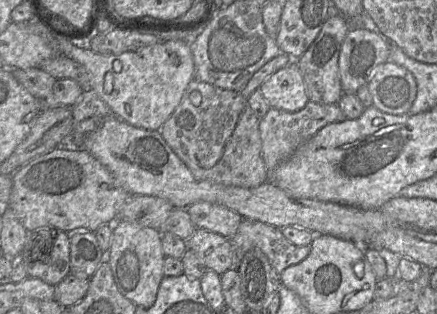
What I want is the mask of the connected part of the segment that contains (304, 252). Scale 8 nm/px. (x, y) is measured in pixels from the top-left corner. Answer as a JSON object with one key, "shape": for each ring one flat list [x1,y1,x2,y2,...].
{"shape":[[243,218,236,234,229,239,234,252,234,267,237,268,245,253,260,248,272,267,281,275,289,266,303,261,311,252,311,244,296,246,275,226]]}

